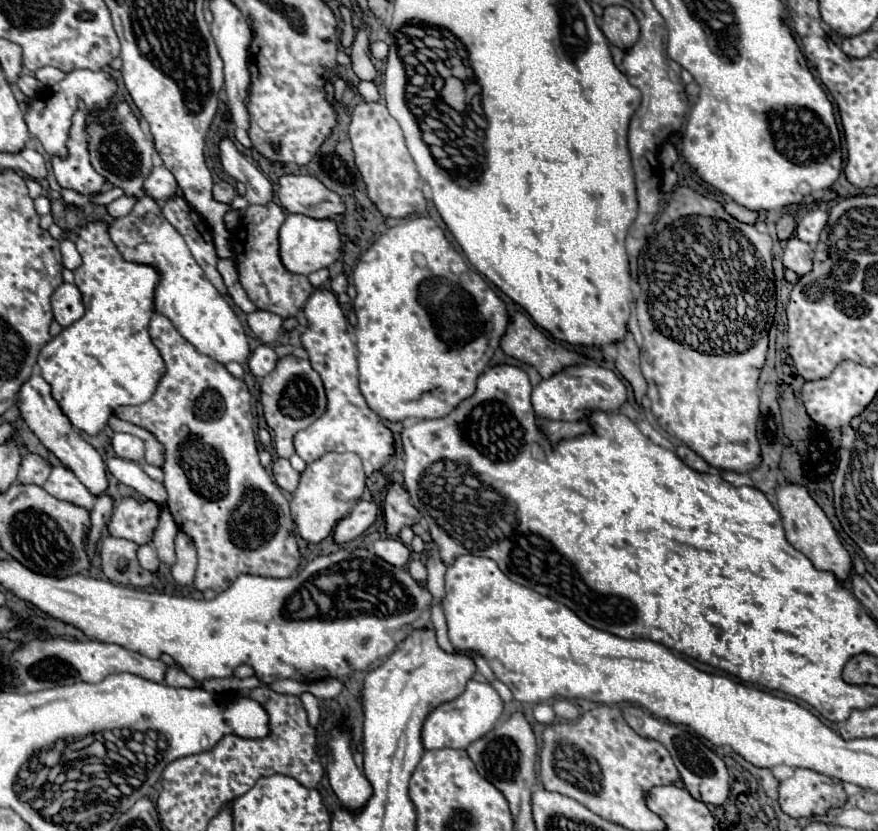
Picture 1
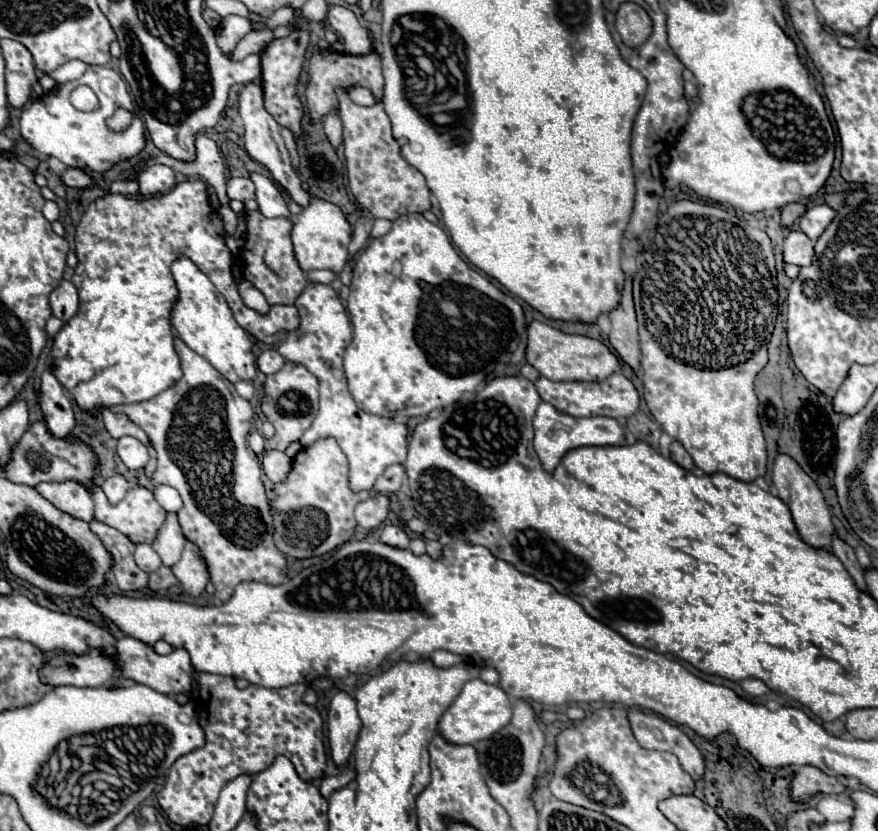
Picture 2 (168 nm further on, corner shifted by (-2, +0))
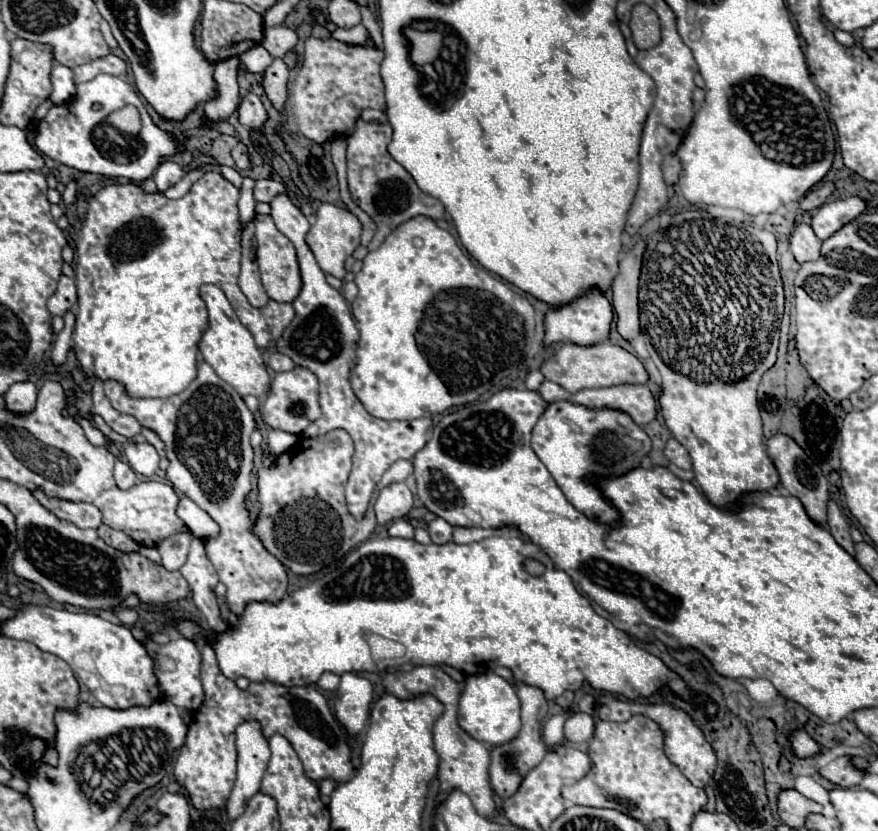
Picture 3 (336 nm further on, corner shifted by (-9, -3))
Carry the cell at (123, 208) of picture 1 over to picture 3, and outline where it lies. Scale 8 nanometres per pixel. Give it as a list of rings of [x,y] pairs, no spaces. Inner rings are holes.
[[[164,160],[164,162],[156,168],[152,180],[156,182],[158,190],[164,192],[164,190],[168,190],[172,184],[176,184],[182,176],[184,176],[184,170],[182,170],[180,164],[176,164],[176,162],[172,162],[172,160]]]

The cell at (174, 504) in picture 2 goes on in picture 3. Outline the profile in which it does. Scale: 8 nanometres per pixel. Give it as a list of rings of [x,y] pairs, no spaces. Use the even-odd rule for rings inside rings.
[[[180,498],[176,512],[186,522],[186,526],[194,532],[196,538],[206,540],[206,538],[218,536],[218,524],[200,506],[196,506],[190,498]]]

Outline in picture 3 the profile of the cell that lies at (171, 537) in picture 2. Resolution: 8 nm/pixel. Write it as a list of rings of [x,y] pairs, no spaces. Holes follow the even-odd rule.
[[[182,532],[182,534],[174,534],[158,544],[158,552],[162,556],[162,566],[166,570],[178,570],[186,562],[192,538],[194,538],[192,532]]]

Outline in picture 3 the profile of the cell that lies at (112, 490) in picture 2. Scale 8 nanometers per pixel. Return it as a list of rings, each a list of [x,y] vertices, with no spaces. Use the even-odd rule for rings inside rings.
[[[116,460],[116,466],[114,466],[114,480],[120,488],[132,488],[136,482],[138,482],[138,476],[136,472],[124,462],[124,460]]]

